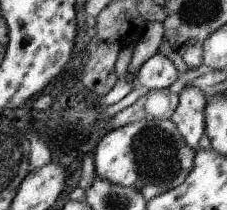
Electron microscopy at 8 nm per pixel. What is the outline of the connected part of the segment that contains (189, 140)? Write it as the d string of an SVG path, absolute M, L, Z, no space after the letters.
M185 87L178 93L178 105L170 116L184 143L195 153L200 151L199 139L205 130L204 108L206 101L195 87Z

